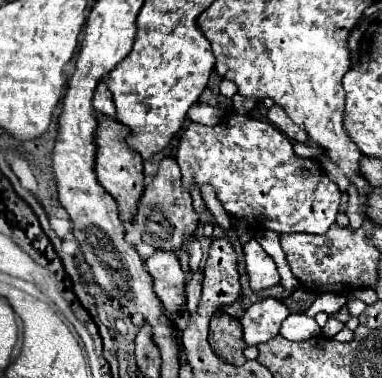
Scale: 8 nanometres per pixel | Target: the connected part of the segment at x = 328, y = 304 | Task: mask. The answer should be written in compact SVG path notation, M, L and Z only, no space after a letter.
M328 292L319 294L314 303L305 312L309 317L314 318L315 315L323 310L329 316L336 314L344 304L347 303L347 297L341 293Z

